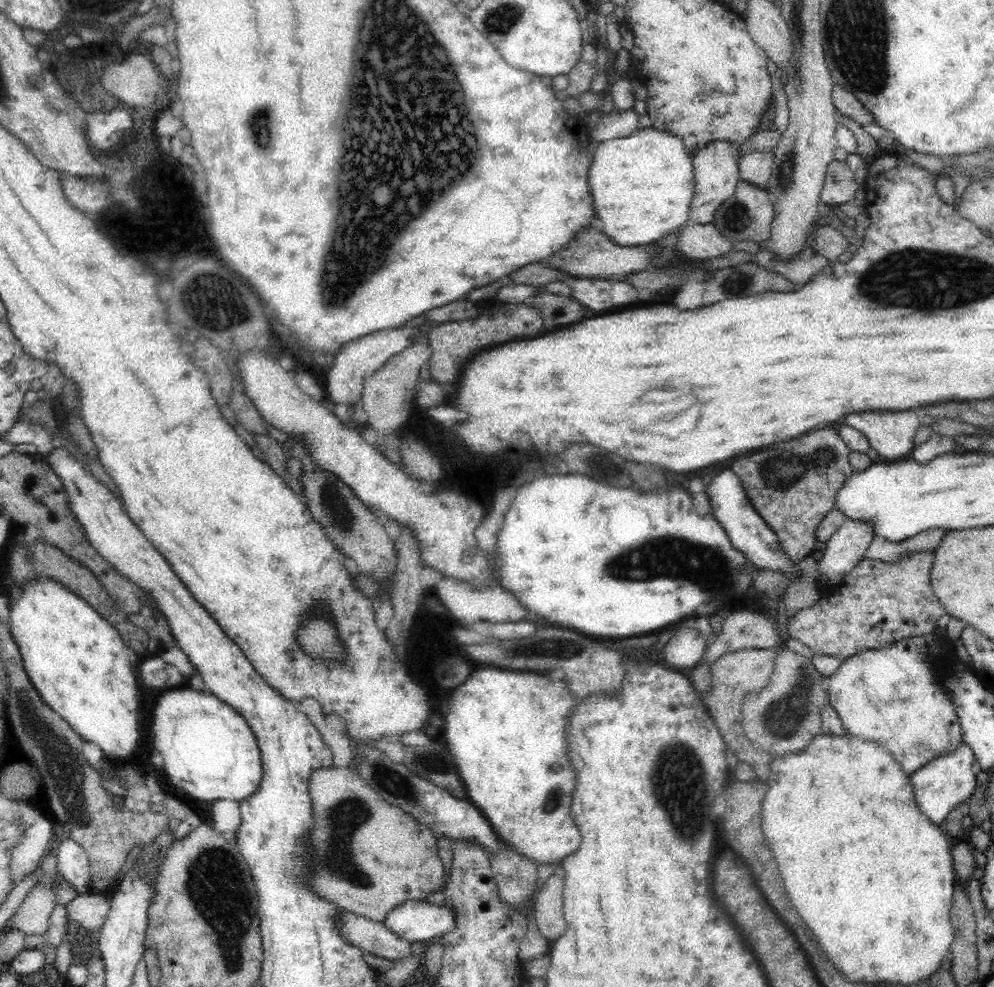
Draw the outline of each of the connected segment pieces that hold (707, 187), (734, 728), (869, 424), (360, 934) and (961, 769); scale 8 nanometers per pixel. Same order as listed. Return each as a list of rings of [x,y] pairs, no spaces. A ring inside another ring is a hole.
[[[715,140],[709,142],[702,150],[693,156],[694,181],[696,181],[696,194],[690,206],[689,224],[703,225],[713,221],[716,209],[727,198],[734,194],[740,180],[739,162],[745,153],[742,145],[728,141]]]
[[[777,648],[744,649],[720,656],[711,666],[713,687],[709,695],[706,698],[703,697],[703,704],[711,714],[727,748],[734,752],[739,762],[755,765],[761,759],[759,751],[752,747],[749,738],[745,736],[742,728],[741,710],[744,708],[746,693],[758,693],[770,683],[770,676],[774,672],[776,660],[778,660]]]
[[[865,410],[848,414],[841,422],[864,434],[870,447],[880,453],[881,461],[892,462],[914,450],[914,436],[921,426],[913,410]]]
[[[344,911],[339,917],[342,937],[366,953],[390,960],[406,960],[413,956],[412,943],[400,938],[386,926]]]
[[[963,742],[955,751],[931,760],[924,768],[916,770],[910,776],[920,811],[932,823],[944,827],[944,822],[952,810],[964,802],[968,803],[972,792],[976,790],[976,775],[971,771],[976,761],[972,747]]]

